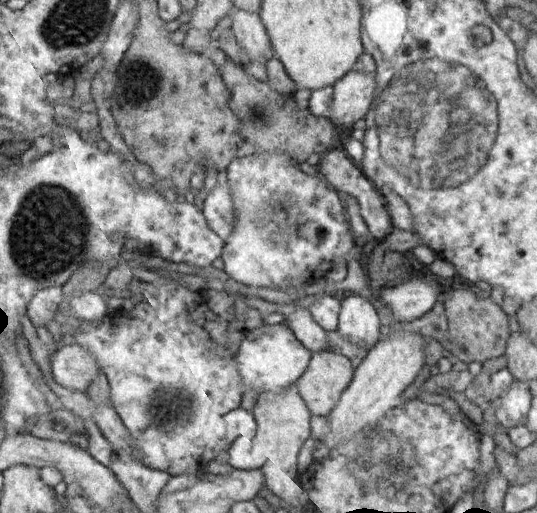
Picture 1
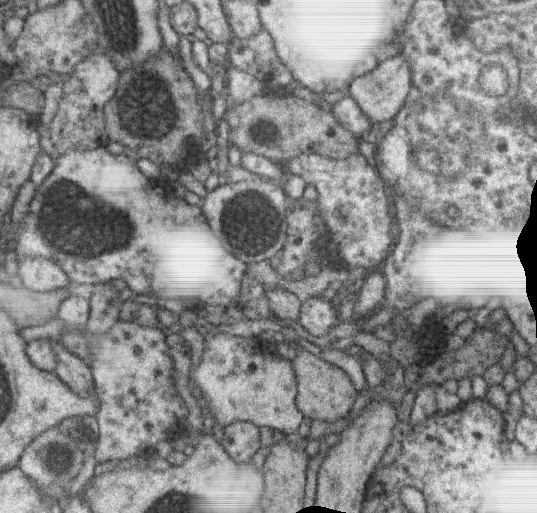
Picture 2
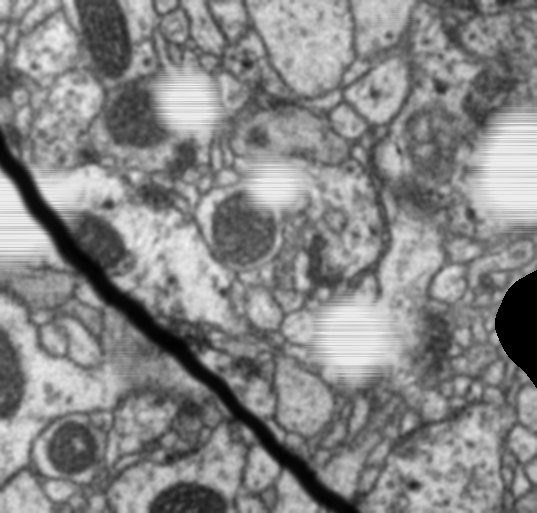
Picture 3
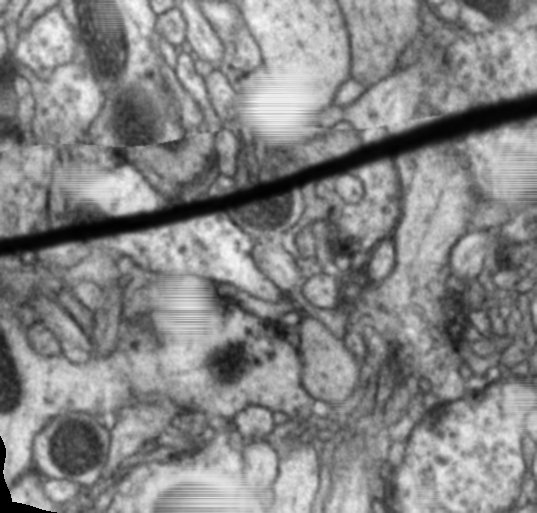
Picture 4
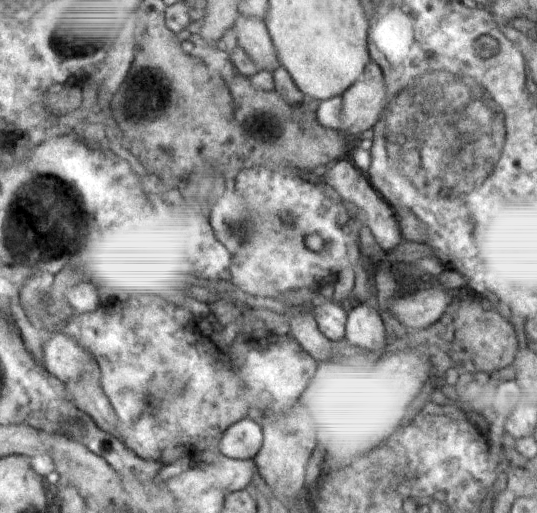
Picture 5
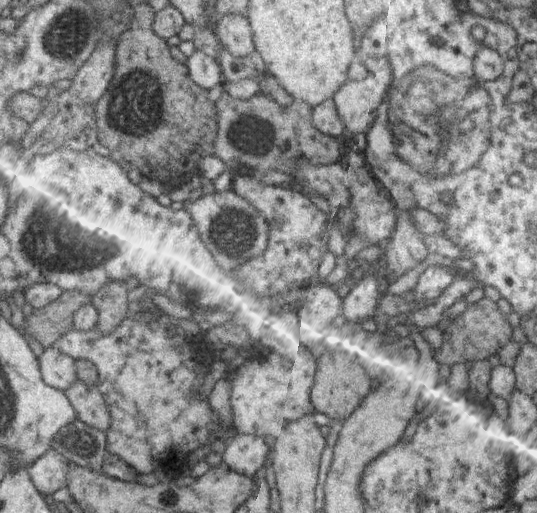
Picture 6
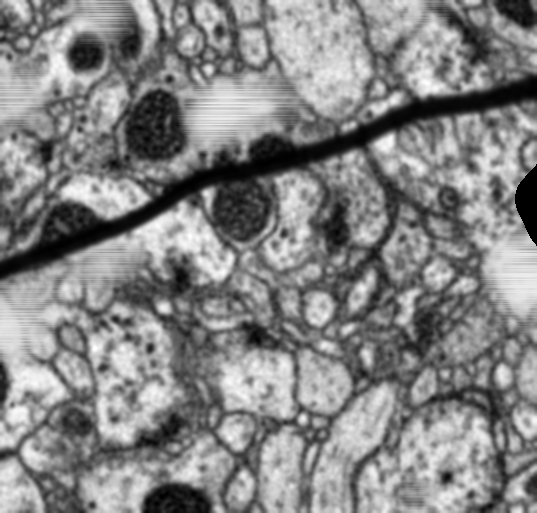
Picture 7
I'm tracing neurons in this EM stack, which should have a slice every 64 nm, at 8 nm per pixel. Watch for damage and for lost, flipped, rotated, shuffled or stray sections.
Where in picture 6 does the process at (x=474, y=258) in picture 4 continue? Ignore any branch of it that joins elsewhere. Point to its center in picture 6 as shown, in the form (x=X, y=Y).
(x=436, y=280)

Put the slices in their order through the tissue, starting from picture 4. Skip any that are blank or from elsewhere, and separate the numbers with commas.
4, 3, 2, 7, 6, 5, 1

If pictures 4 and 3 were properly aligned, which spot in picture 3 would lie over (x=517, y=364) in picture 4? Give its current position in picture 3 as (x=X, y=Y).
(x=500, y=379)

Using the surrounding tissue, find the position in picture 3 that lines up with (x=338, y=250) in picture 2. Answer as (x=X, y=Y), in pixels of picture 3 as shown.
(x=330, y=257)

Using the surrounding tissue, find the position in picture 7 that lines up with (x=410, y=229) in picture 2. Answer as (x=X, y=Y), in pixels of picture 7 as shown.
(x=404, y=213)

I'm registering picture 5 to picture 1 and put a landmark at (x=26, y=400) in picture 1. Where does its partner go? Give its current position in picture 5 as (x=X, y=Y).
(x=19, y=389)

